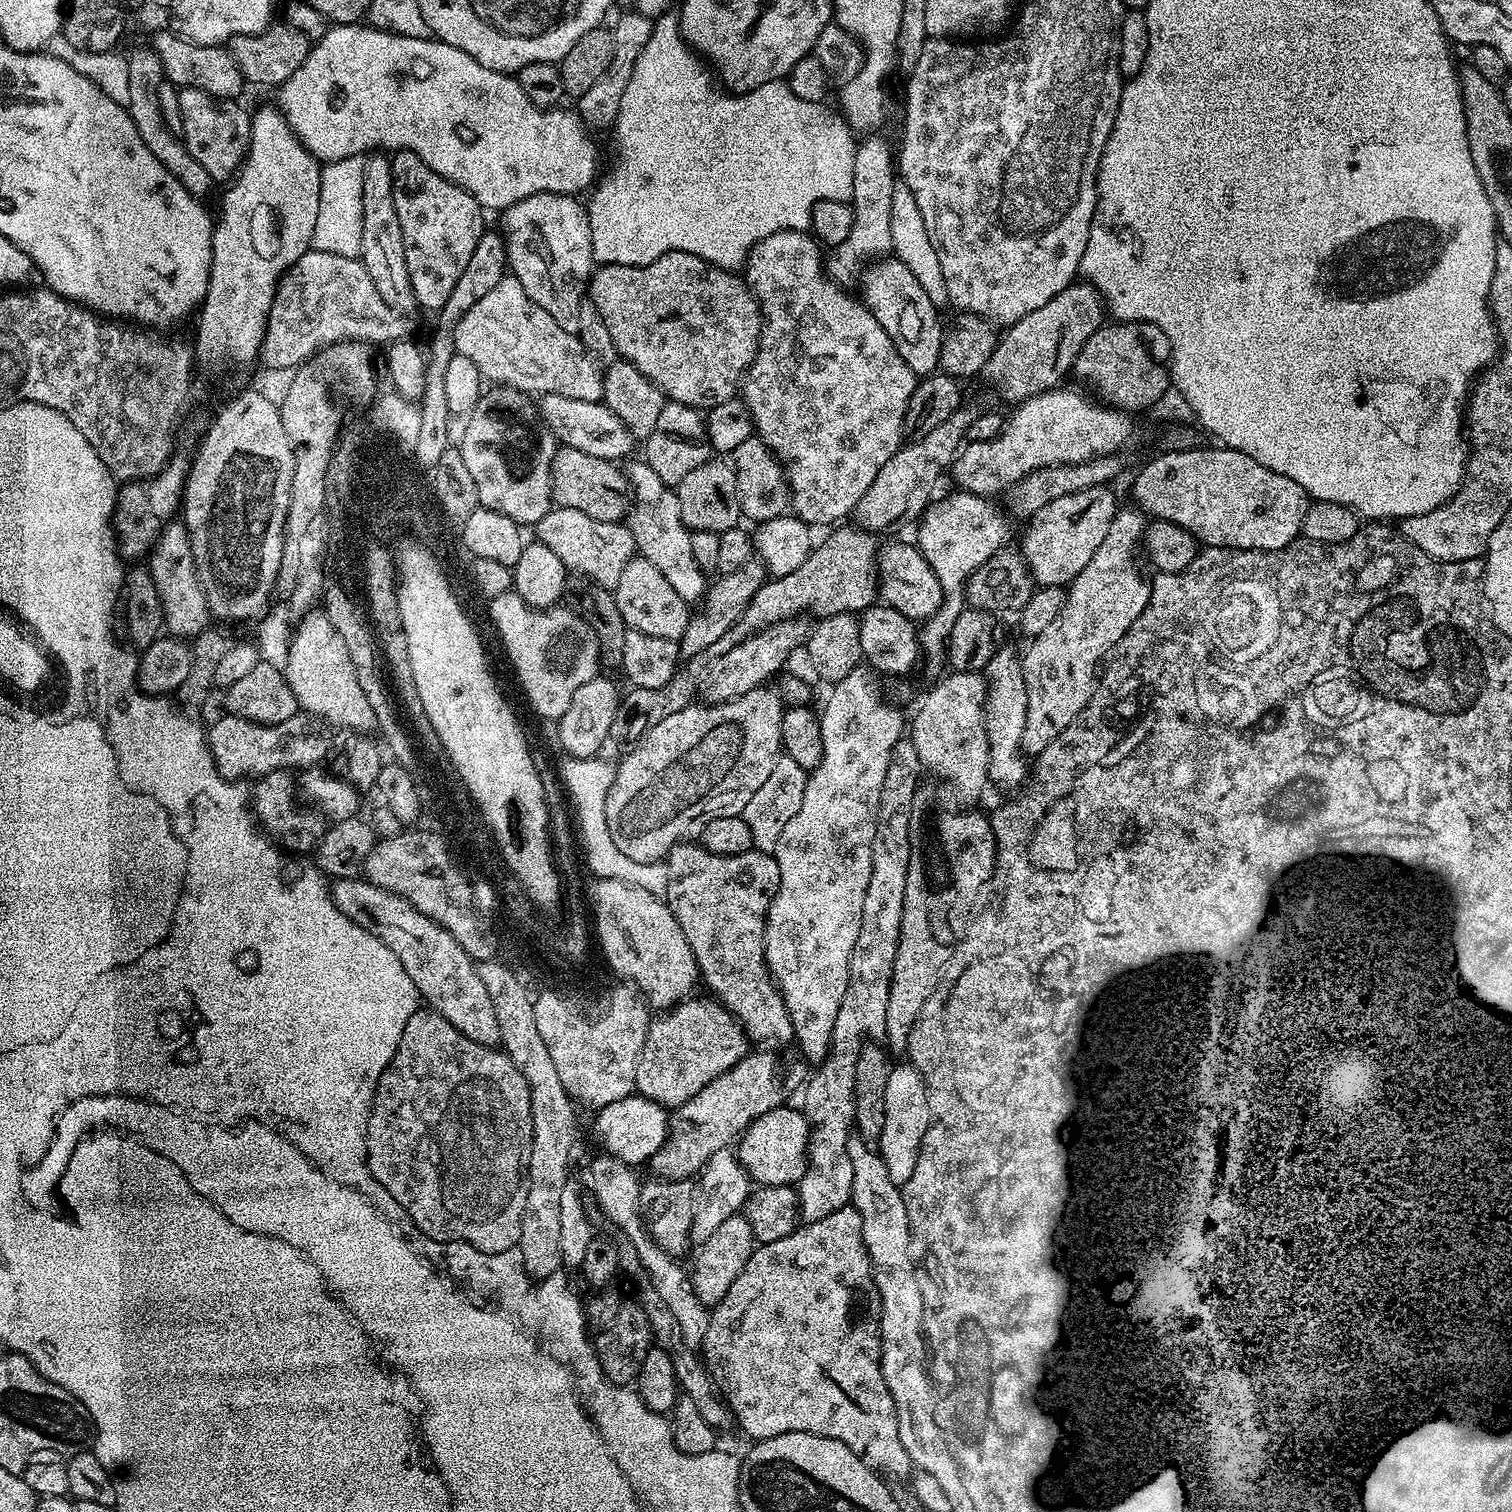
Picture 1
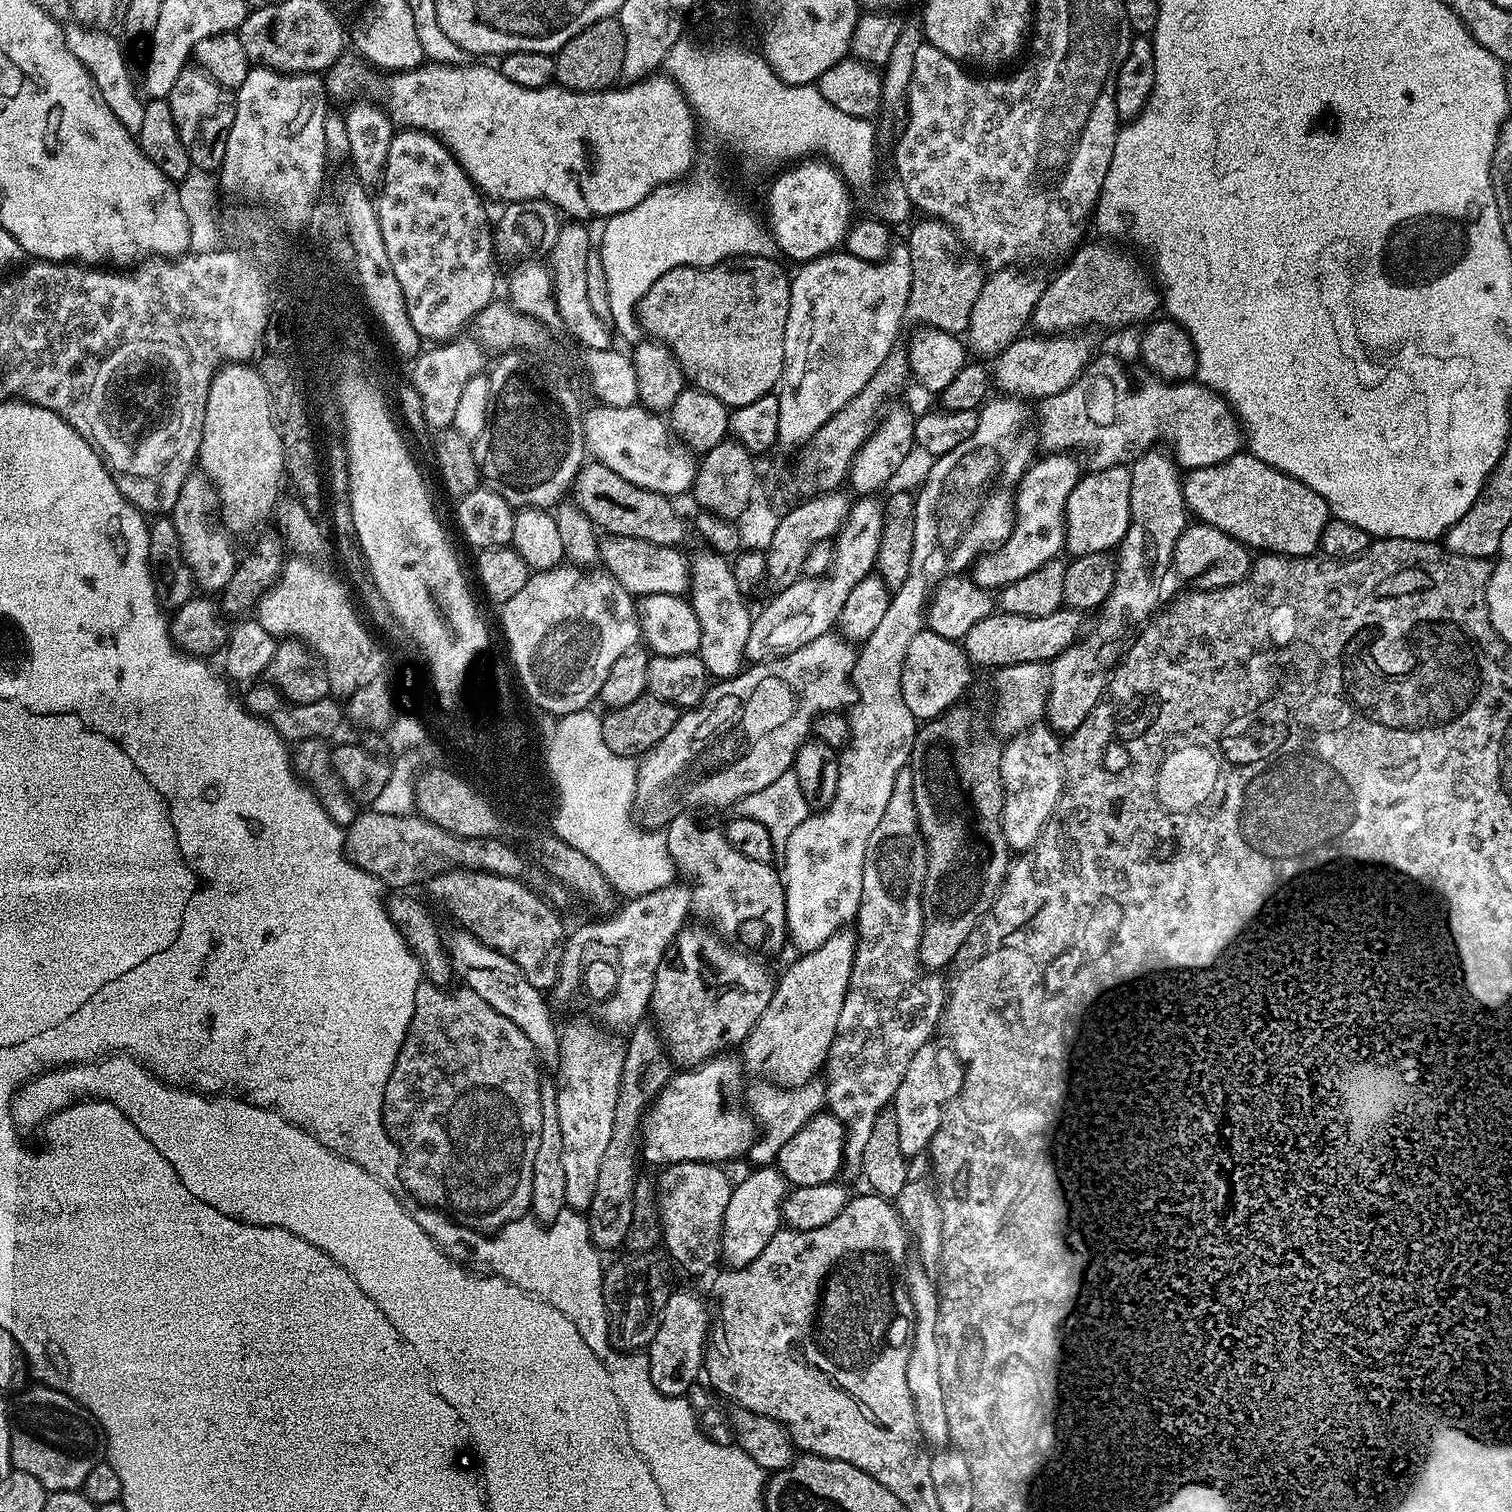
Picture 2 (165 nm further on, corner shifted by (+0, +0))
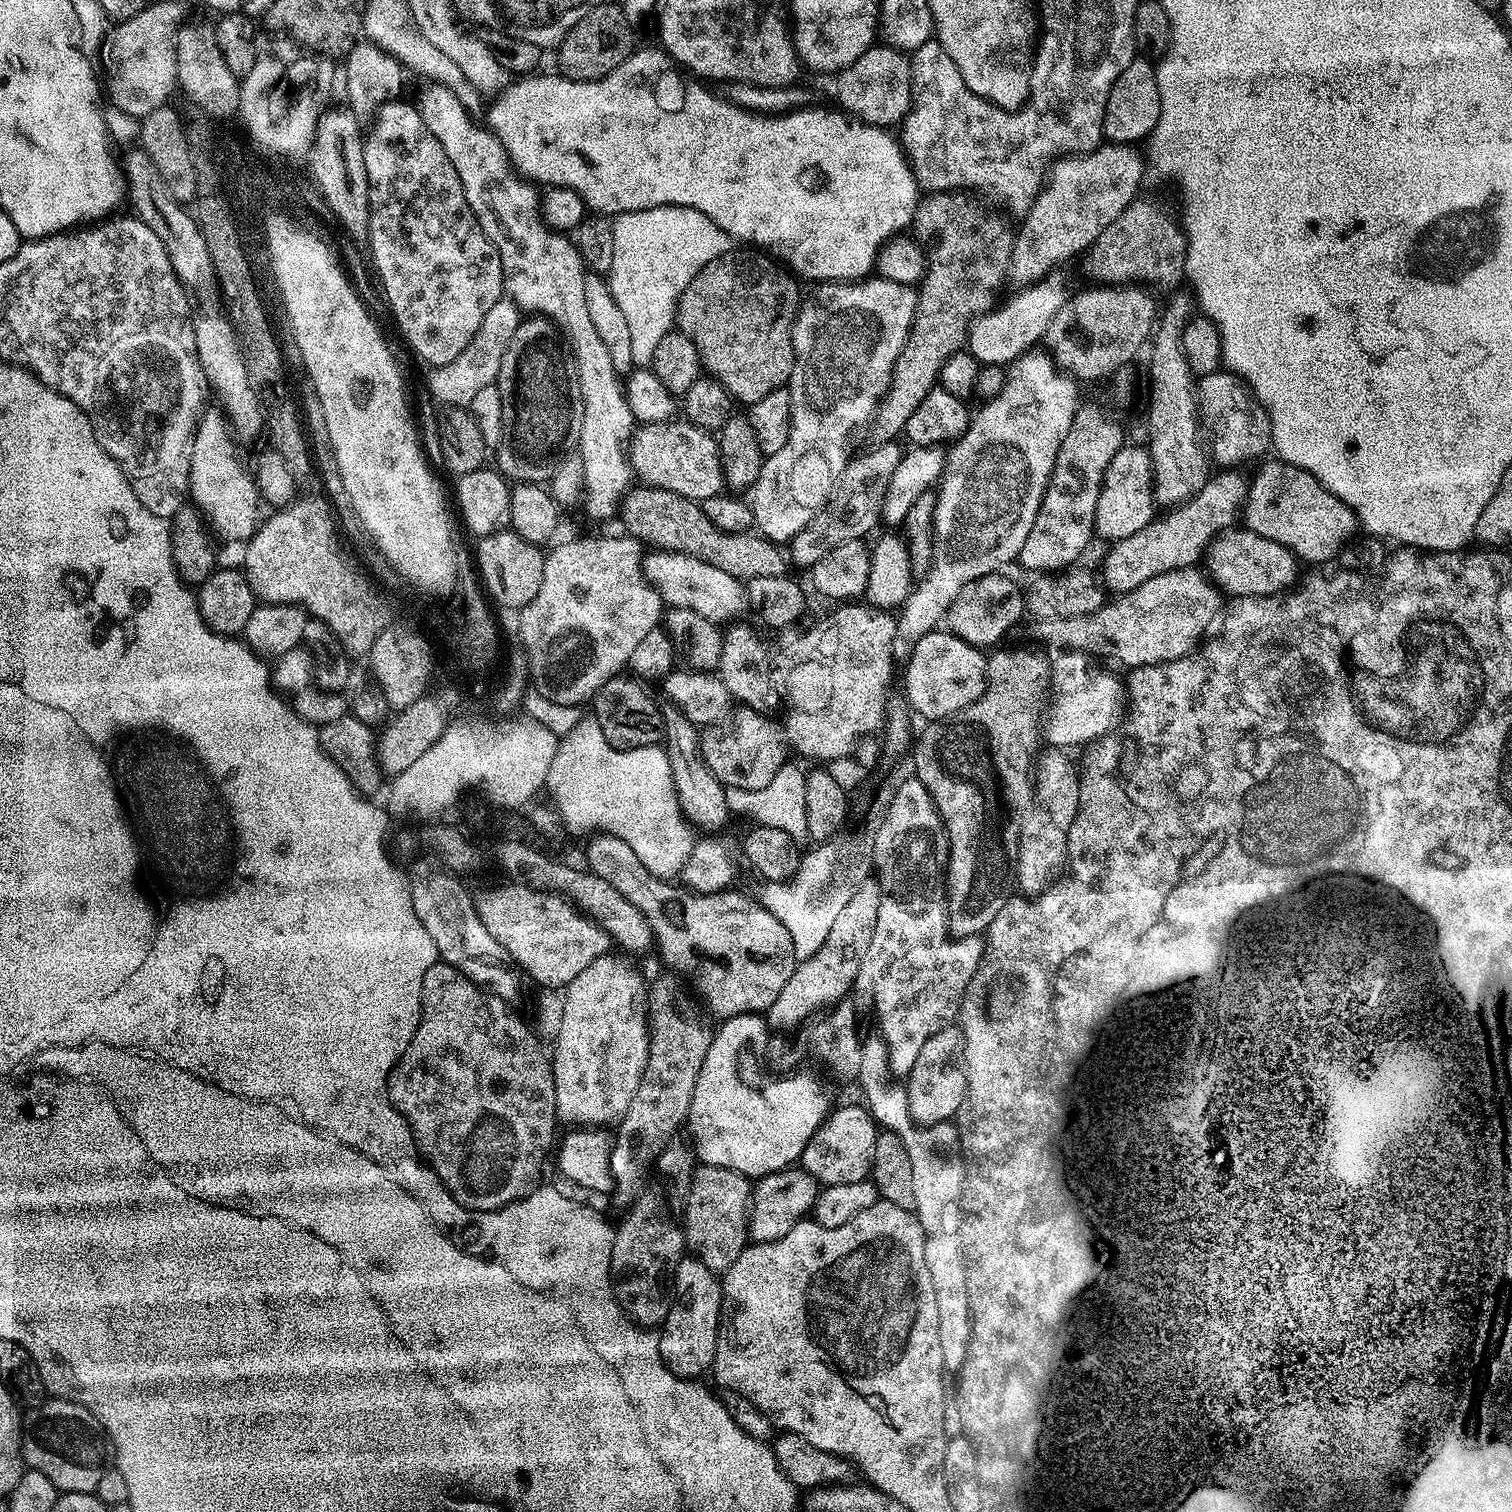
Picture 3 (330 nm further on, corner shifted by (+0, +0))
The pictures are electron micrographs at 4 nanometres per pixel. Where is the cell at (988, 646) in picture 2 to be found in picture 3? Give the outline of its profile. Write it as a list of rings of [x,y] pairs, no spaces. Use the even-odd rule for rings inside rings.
[[[1199,567],[1179,568],[1166,574],[1158,574],[1150,578],[1150,582],[1142,582],[1142,586],[1109,599],[1096,613],[1055,621],[1051,625],[1052,636],[1060,640],[1061,649],[1085,652],[1087,656],[1093,658],[1105,656],[1108,660],[1117,660],[1118,663],[1125,664],[1125,669],[1128,670],[1141,668],[1147,664],[1168,664],[1171,660],[1189,655],[1205,639],[1204,631],[1212,623],[1213,625],[1217,623],[1225,604],[1226,600],[1221,589],[1217,588]]]

